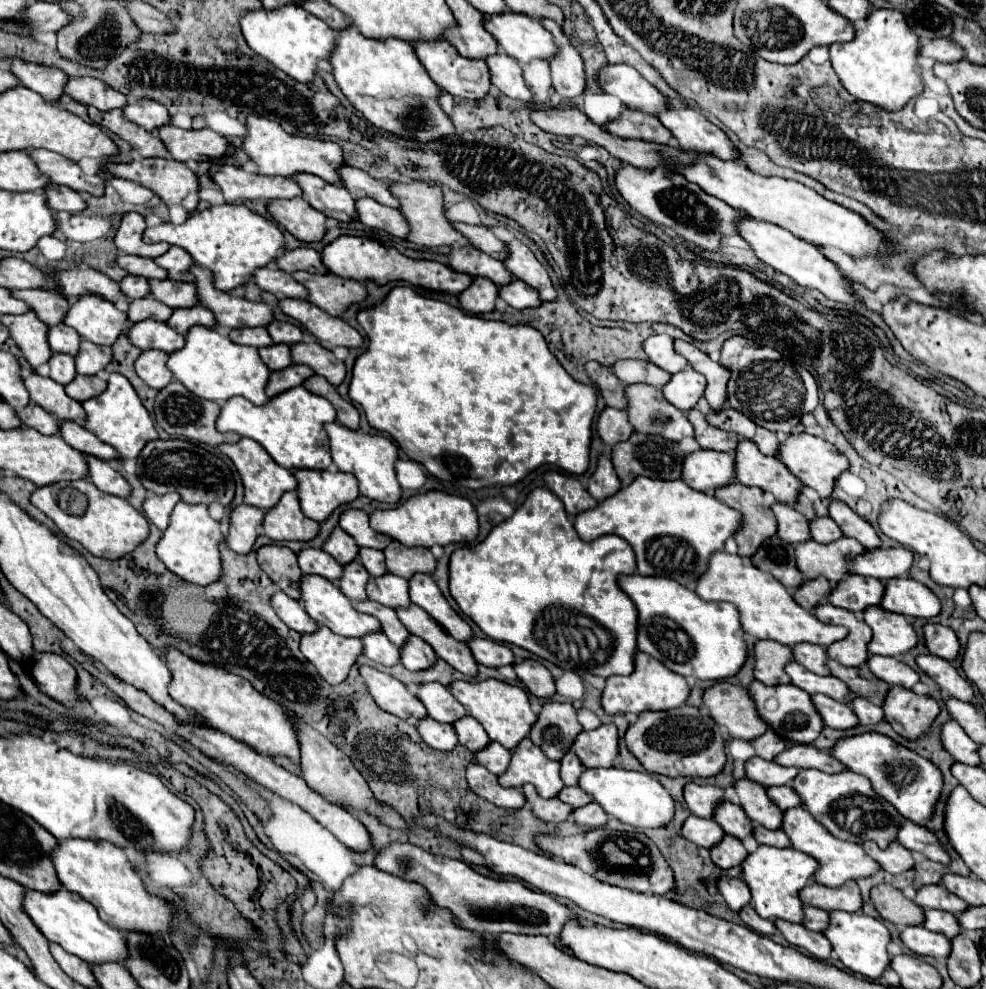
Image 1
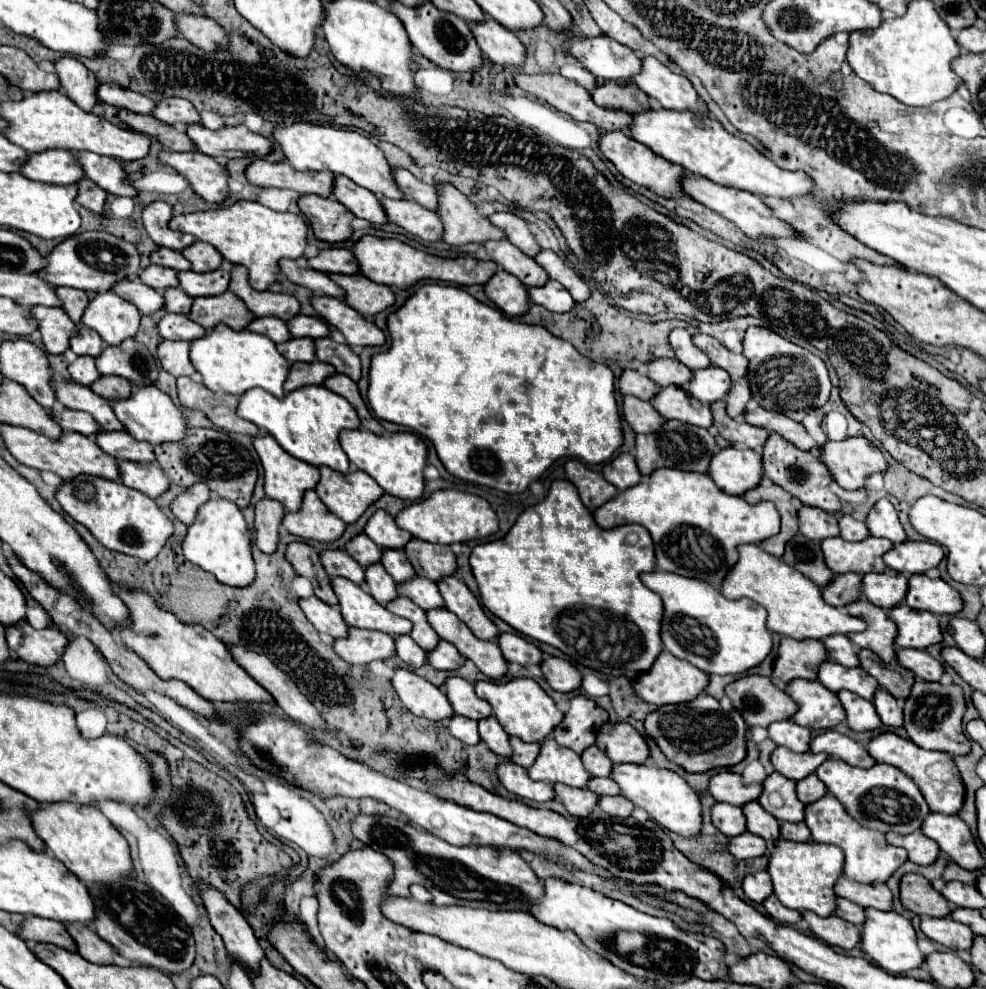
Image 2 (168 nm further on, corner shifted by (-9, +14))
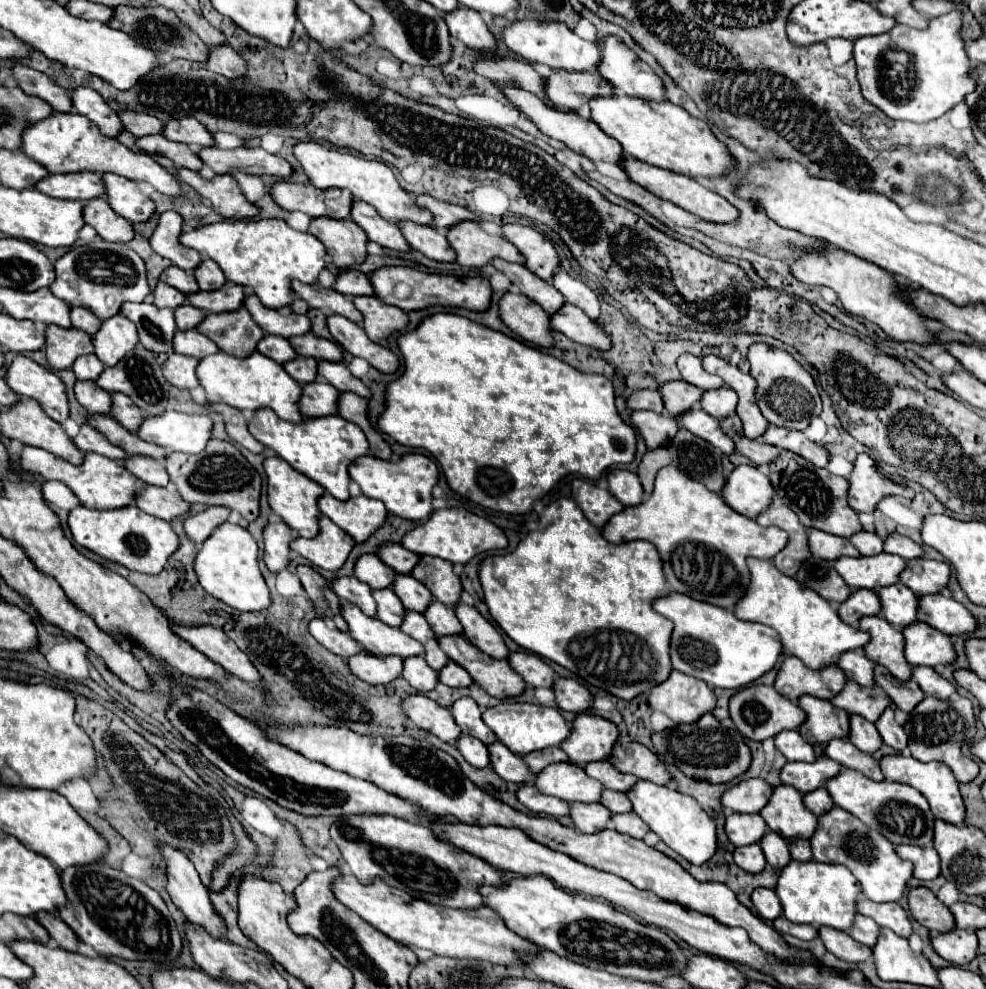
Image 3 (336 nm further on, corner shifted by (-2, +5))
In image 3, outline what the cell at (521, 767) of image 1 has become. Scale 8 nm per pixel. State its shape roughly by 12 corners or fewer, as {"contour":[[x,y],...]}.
{"contour":[[551,763],[535,787],[567,803],[599,801],[603,785],[575,763]]}

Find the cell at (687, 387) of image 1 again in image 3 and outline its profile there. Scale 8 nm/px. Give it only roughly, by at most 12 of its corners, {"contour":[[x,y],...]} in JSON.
{"contour":[[703,391],[699,407],[723,419],[735,411],[737,393]]}

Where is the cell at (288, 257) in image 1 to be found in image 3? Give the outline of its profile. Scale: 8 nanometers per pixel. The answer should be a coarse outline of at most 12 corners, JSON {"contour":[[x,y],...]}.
{"contour":[[353,269],[337,273],[333,289],[373,295],[369,277]]}

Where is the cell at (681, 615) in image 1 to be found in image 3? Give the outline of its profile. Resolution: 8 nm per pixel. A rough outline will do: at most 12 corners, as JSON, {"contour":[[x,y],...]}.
{"contour":[[669,593],[673,669],[741,689],[781,653],[771,627]]}

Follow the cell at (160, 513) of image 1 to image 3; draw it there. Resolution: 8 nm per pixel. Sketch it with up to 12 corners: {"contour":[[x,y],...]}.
{"contour":[[207,507],[183,519],[193,543],[201,543],[229,517],[227,507]]}

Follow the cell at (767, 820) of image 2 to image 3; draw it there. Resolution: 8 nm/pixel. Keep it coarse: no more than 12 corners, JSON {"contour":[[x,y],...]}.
{"contour":[[767,831],[759,841],[765,859],[783,869],[789,861],[789,845]]}

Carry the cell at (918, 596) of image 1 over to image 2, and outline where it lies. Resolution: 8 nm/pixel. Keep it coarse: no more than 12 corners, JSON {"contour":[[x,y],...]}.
{"contour":[[910,576],[910,608],[958,614],[960,594],[940,578]]}

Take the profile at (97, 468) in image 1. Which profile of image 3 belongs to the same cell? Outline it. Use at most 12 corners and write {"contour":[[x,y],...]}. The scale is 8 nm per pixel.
{"contour":[[143,485],[135,505],[171,521],[189,509],[175,485]]}

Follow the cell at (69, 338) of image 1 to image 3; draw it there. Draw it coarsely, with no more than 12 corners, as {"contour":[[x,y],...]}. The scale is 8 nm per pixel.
{"contour":[[93,353],[73,363],[77,379],[95,381],[105,365]]}

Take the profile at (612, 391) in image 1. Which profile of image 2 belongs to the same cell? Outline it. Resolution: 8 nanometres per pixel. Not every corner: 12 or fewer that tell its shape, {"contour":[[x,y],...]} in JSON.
{"contour":[[634,370],[620,376],[620,392],[652,400],[660,386]]}

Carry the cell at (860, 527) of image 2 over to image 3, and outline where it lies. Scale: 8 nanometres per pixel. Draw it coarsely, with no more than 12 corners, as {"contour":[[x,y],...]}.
{"contour":[[869,531],[849,537],[861,555],[879,555],[881,537]]}

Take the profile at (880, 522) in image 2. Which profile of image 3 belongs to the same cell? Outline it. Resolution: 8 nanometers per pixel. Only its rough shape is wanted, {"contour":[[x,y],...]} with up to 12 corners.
{"contour":[[891,533],[885,537],[883,551],[903,559],[923,553],[909,537]]}

